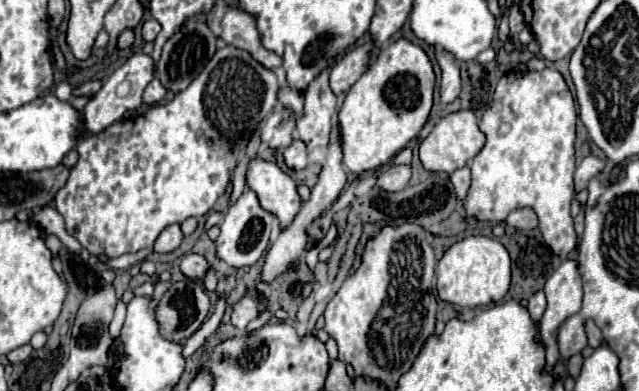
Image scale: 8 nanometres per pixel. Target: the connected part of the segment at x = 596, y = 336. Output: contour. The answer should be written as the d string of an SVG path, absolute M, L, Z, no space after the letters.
M586 321L584 327L586 327L586 335L588 335L588 345L592 349L598 349L602 345L602 331L596 327L594 321Z

